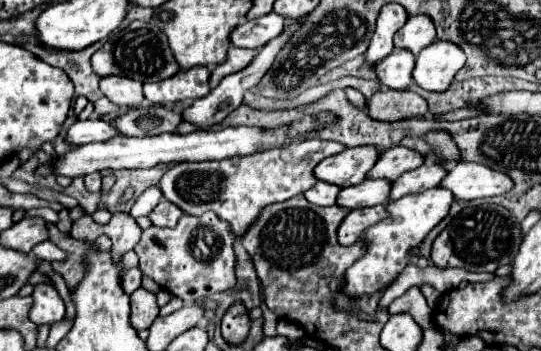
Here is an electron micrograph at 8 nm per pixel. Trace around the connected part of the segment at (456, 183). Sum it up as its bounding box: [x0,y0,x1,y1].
[440,163,512,201]

